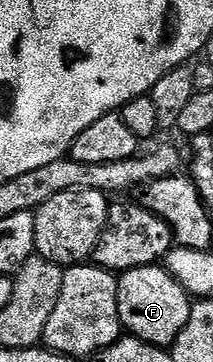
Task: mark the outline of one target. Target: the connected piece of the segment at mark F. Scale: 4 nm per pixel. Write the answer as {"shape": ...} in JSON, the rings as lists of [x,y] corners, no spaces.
{"shape":[[[161,264],[136,267],[118,277],[118,314],[123,330],[149,345],[173,346],[190,318],[192,297]]]}

